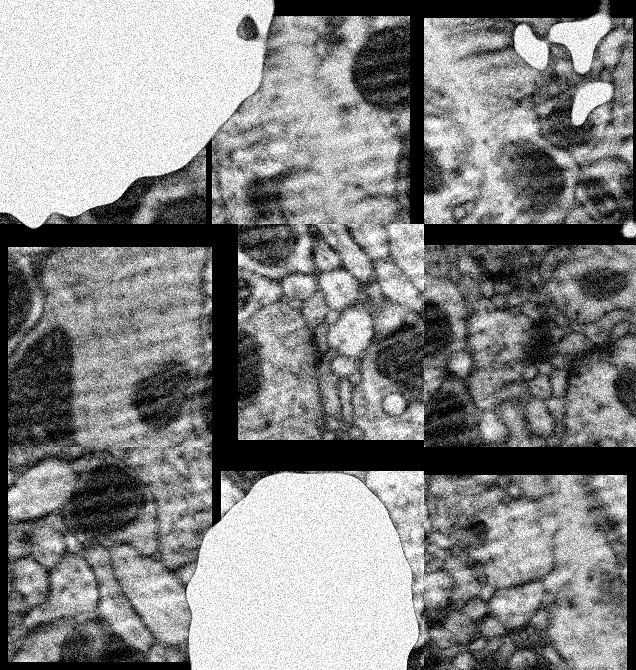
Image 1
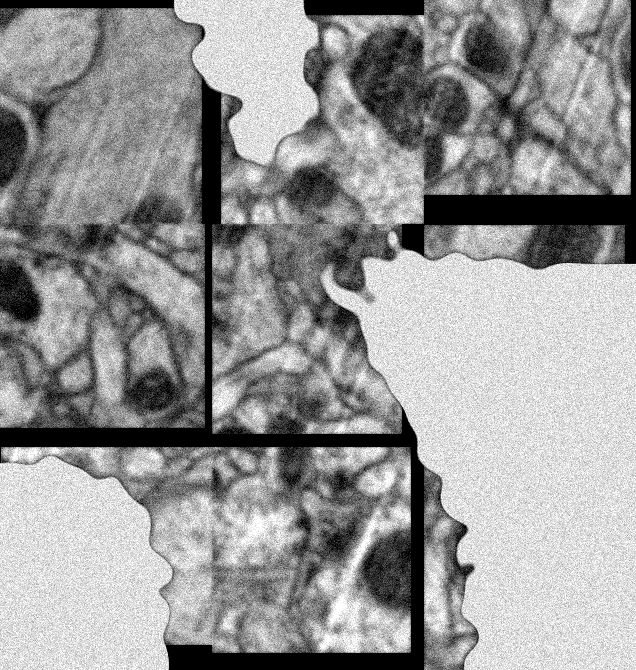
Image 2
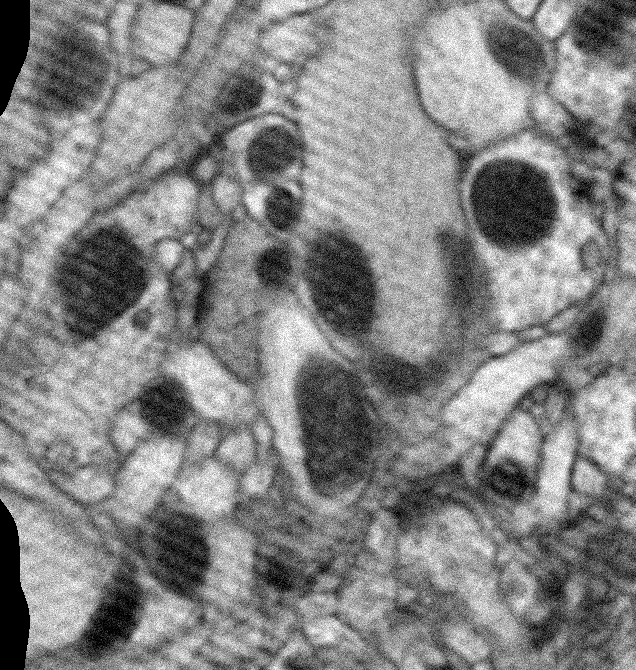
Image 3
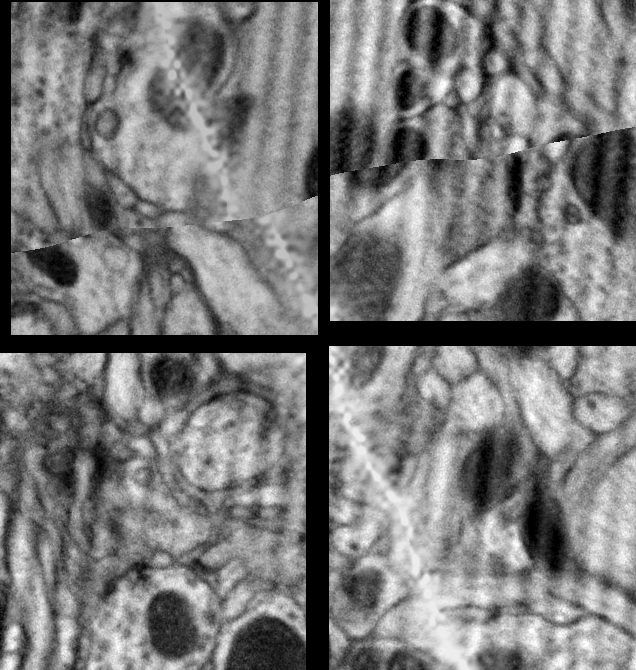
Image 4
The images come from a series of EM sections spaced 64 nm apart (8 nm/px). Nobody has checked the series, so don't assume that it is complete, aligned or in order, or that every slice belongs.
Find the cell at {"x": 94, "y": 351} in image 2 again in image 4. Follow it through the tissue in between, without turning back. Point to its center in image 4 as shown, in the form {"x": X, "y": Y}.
{"x": 123, "y": 390}

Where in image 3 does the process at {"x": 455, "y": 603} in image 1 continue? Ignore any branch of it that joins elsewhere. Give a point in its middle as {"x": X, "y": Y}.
{"x": 635, "y": 469}

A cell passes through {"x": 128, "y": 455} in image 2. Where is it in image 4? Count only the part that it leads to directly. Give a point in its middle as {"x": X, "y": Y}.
{"x": 599, "y": 413}

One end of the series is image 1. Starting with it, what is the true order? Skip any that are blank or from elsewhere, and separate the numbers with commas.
1, 4, 3, 2

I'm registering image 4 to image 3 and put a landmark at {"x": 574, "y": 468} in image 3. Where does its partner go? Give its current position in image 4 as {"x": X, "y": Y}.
{"x": 129, "y": 330}

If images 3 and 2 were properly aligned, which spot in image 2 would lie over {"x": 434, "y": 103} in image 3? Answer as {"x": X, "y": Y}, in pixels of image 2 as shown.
{"x": 77, "y": 62}

